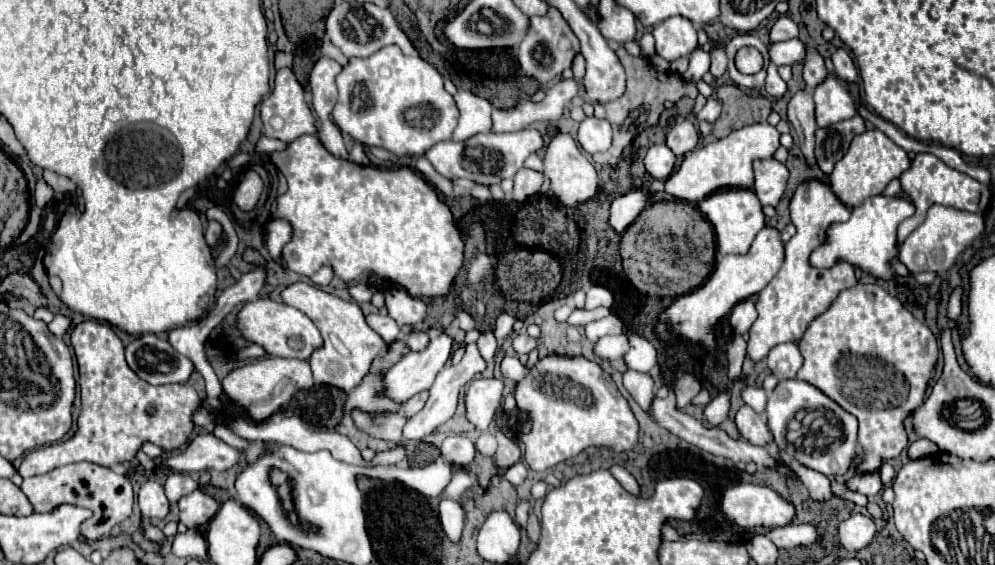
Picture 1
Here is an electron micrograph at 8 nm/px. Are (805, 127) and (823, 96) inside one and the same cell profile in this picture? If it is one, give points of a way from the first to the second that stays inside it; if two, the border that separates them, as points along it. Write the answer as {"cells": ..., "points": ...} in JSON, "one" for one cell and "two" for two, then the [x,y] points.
{"cells":"two","points":[[812,92],[813,100],[815,103],[815,118],[819,128]]}

